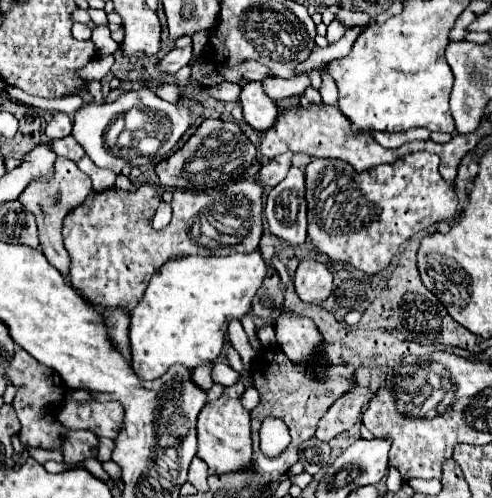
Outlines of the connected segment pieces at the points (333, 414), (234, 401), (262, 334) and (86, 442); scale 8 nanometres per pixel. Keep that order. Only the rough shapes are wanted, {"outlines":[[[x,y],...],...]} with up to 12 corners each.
{"outlines":[[[354,387],[318,421],[316,437],[330,441],[360,421],[376,393]],[[242,381],[198,417],[210,475],[252,467]],[[273,326],[257,331],[257,337],[264,347],[275,347]],[[18,349],[6,367],[24,447],[98,457],[98,435],[64,427],[62,377]]]}

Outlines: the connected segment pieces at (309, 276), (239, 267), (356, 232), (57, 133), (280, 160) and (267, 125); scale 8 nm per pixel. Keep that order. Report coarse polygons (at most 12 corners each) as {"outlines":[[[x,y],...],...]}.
{"outlines":[[[306,259],[294,287],[302,301],[320,305],[332,295],[332,271]],[[260,249],[164,263],[130,315],[144,379],[194,369],[250,313]],[[312,159],[308,237],[378,273],[414,233],[452,219],[440,159],[358,173]],[[54,113],[44,133],[50,141],[72,133],[72,119]],[[288,151],[260,169],[260,185],[276,187],[291,167]],[[262,83],[242,87],[244,121],[254,131],[268,131],[278,107]]]}

